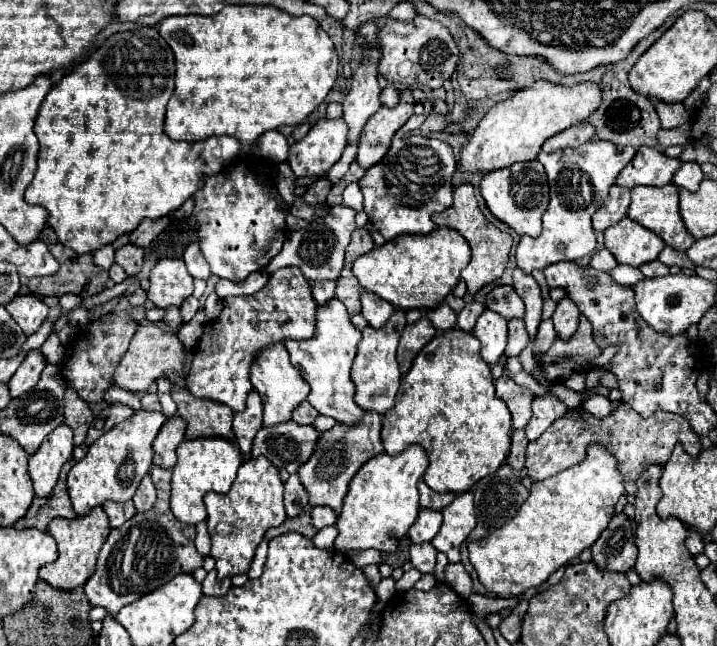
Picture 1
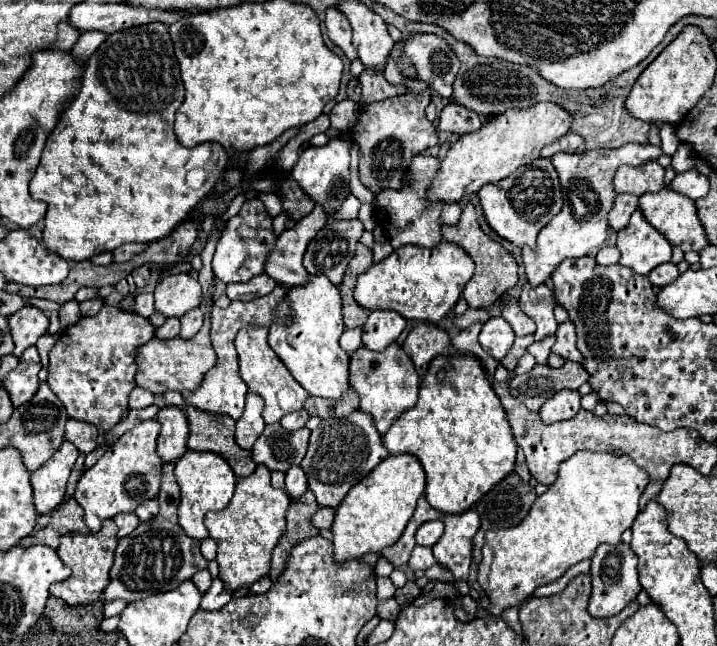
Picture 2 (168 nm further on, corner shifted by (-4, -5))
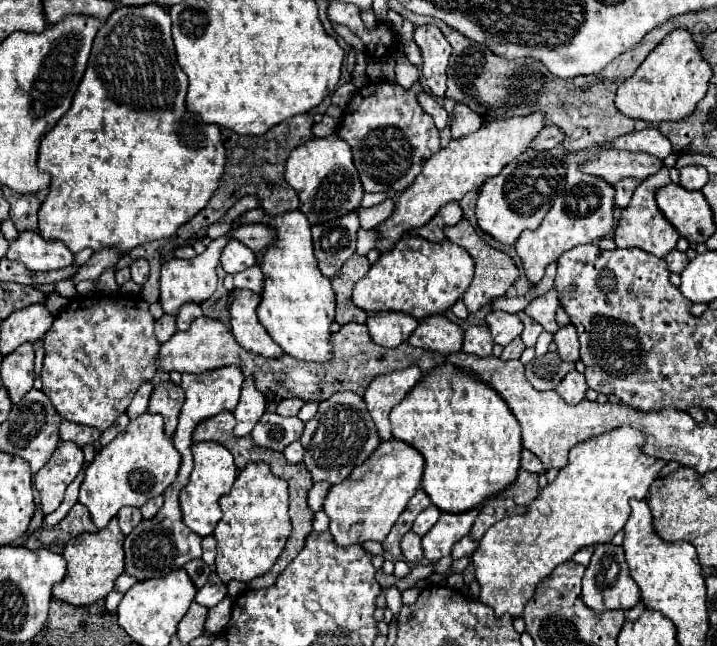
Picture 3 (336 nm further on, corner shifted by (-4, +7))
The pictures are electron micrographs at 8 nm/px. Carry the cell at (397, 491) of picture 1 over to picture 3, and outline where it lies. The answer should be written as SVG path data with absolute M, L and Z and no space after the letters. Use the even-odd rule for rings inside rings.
M387 440L381 442L377 452L373 452L365 464L357 466L341 484L331 486L323 510L331 520L329 532L335 544L347 548L365 540L383 542L407 502L421 486L423 464L423 456L413 446L399 440Z

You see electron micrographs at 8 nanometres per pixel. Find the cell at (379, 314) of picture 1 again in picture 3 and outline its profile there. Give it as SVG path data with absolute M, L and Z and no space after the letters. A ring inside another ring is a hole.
M373 312L365 322L371 338L385 348L395 348L405 342L417 324L419 322L405 312Z

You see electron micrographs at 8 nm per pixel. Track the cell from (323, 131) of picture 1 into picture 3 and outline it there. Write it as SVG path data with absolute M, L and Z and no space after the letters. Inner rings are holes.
M337 134L311 138L309 142L297 146L291 152L285 168L285 178L289 186L297 190L301 200L301 212L307 216L309 224L323 224L359 208L359 202L363 198L363 186L353 166L353 154L349 144Z

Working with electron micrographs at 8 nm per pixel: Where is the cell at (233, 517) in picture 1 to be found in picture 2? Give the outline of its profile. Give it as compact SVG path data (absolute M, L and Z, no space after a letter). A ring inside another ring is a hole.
M257 466L251 476L237 482L235 494L227 508L207 514L205 526L219 546L215 560L219 564L219 578L223 580L225 588L247 588L253 582L269 576L271 552L285 534L285 512L289 504L291 498L287 492L271 486L271 472L265 466Z

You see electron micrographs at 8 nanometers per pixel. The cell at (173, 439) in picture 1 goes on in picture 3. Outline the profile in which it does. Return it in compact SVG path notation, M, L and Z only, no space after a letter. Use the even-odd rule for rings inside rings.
M173 382L159 384L151 394L149 412L163 416L165 436L169 436L169 438L173 436L173 432L177 428L177 418L179 418L181 406L183 406L183 390L179 386L175 386Z

